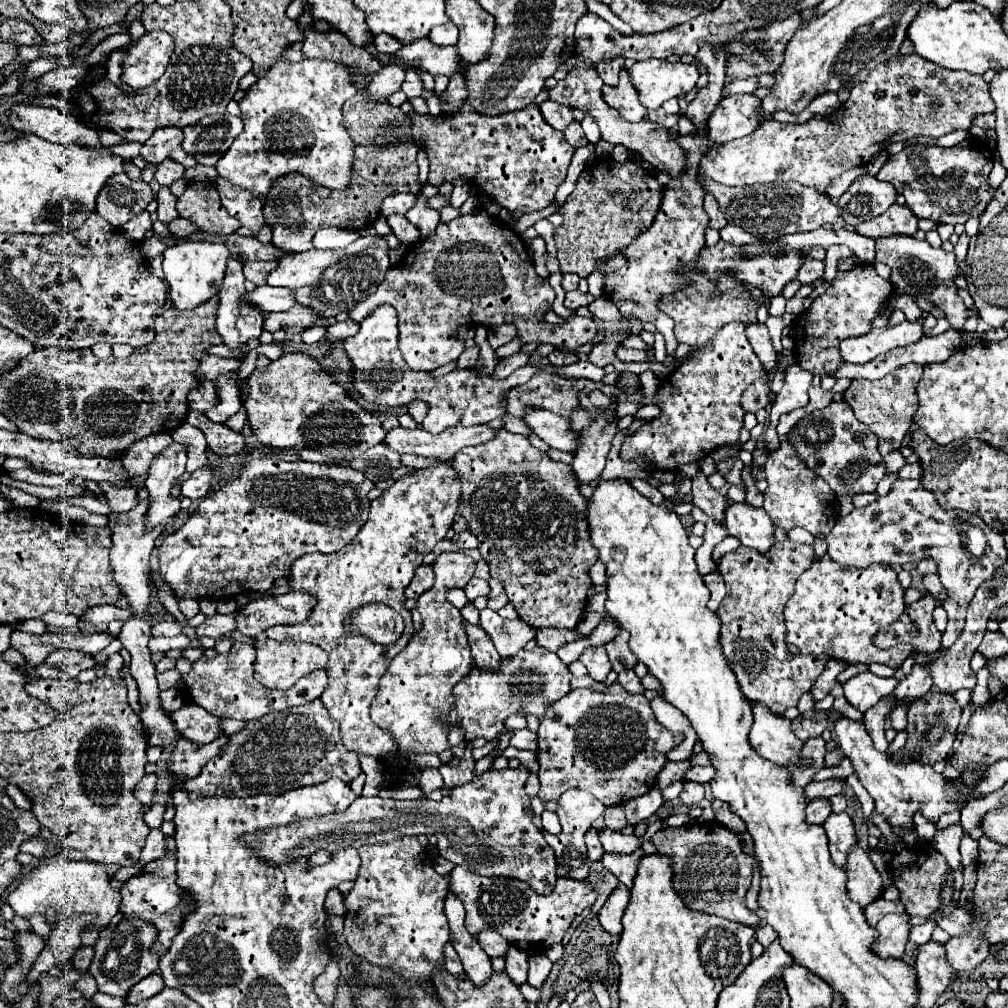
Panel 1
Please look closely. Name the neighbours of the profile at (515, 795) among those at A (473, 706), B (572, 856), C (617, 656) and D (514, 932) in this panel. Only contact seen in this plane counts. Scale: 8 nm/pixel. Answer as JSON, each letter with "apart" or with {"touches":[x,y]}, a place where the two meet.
{"A":"apart","B":{"touches":[552,852]},"C":"apart","D":{"touches":[509,877]}}

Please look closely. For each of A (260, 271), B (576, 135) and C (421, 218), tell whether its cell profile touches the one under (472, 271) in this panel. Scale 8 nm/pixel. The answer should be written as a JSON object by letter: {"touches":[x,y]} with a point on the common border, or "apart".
{"A":"apart","B":"apart","C":{"touches":[433,232]}}

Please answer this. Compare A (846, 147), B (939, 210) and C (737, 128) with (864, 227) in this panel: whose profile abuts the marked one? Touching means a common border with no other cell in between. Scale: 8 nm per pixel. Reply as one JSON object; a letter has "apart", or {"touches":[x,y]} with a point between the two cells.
{"A":"apart","B":{"touches":[912,211]},"C":"apart"}

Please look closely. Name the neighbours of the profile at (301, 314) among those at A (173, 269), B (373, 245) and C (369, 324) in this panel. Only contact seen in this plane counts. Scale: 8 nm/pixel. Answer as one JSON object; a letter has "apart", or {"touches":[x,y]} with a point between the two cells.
{"A":"apart","B":{"touches":[311,308]},"C":"apart"}

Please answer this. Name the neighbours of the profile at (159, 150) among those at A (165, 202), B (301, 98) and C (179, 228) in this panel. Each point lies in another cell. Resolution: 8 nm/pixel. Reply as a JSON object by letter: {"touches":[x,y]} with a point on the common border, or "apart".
{"A":"apart","B":"apart","C":"apart"}

